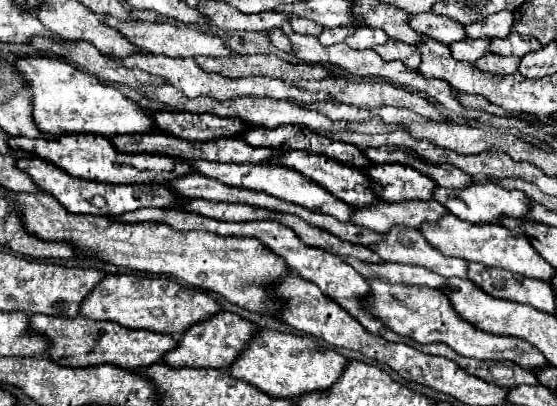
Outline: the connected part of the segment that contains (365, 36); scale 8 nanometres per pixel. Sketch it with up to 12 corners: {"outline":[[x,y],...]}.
{"outline":[[357,28],[345,40],[355,50],[385,44],[385,32]]}

